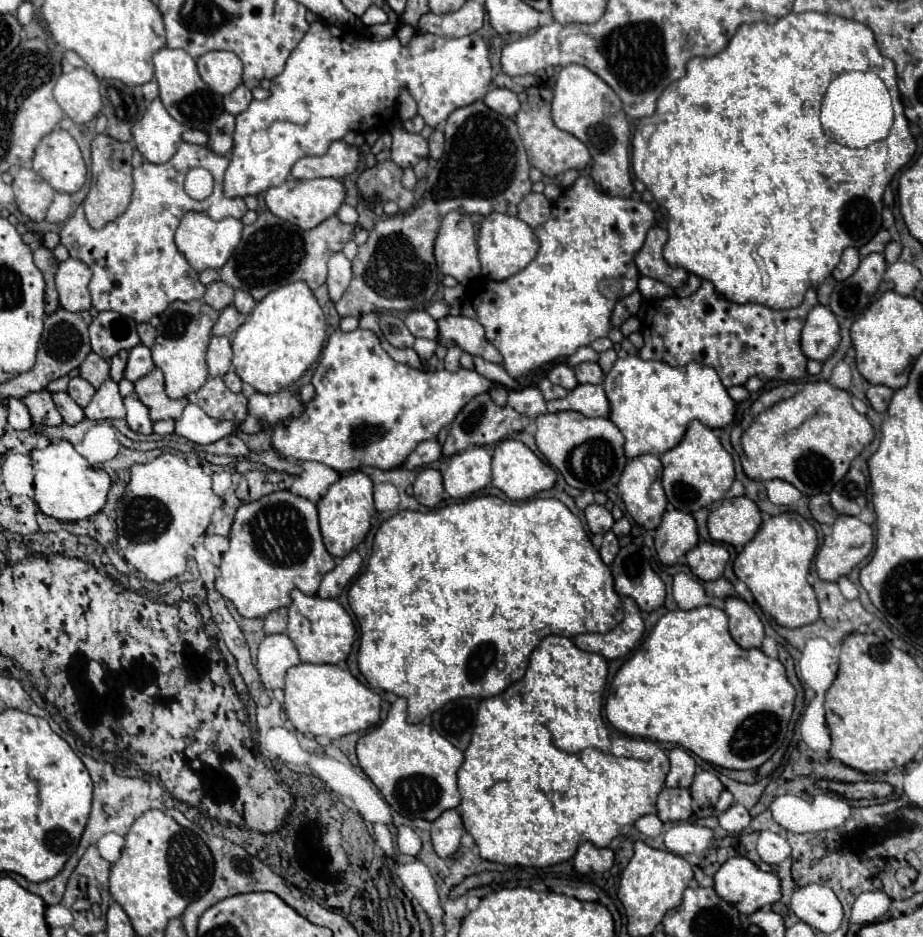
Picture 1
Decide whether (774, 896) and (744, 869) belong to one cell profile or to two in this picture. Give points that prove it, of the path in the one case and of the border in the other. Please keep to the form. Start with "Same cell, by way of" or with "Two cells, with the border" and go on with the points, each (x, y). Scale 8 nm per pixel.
Same cell, by way of (766, 882)

